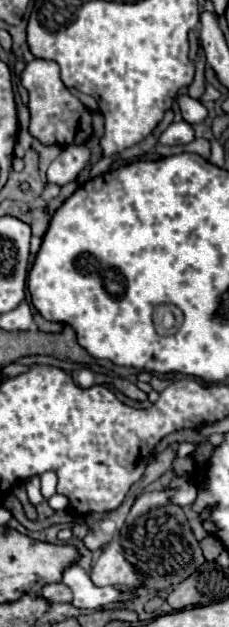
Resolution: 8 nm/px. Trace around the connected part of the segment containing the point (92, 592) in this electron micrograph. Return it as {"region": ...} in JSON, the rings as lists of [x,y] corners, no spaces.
{"region":[[[71,564],[63,570],[61,582],[73,590],[73,604],[79,608],[99,610],[111,602],[125,602],[127,598],[127,594],[121,594],[111,586],[105,586],[105,588],[95,586],[89,574],[77,564]]]}

